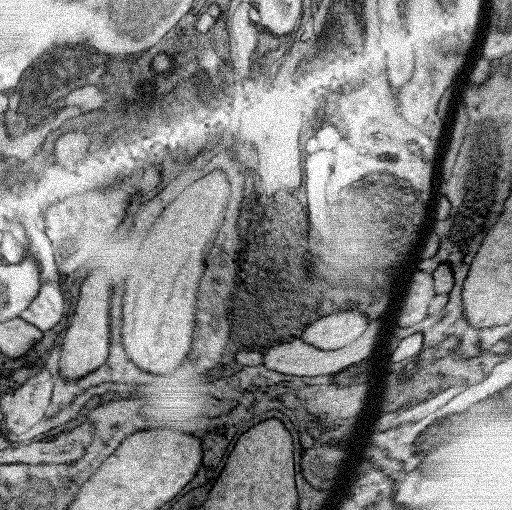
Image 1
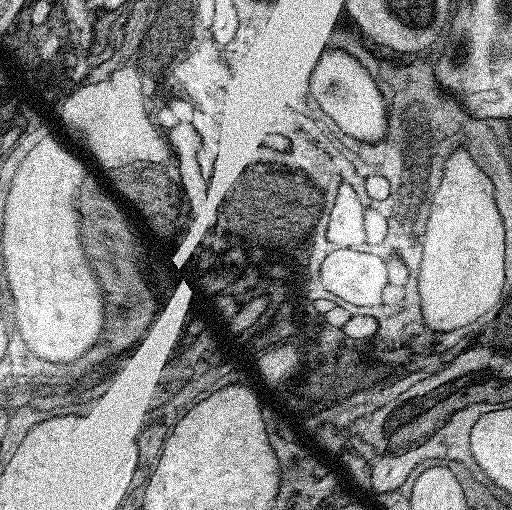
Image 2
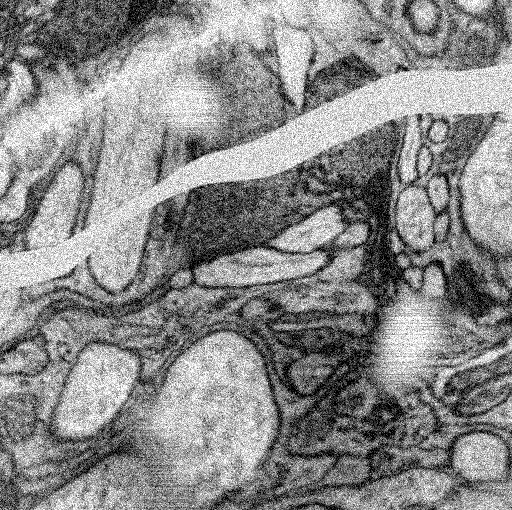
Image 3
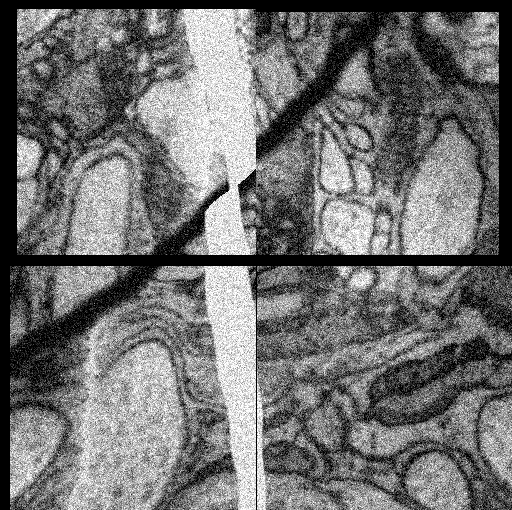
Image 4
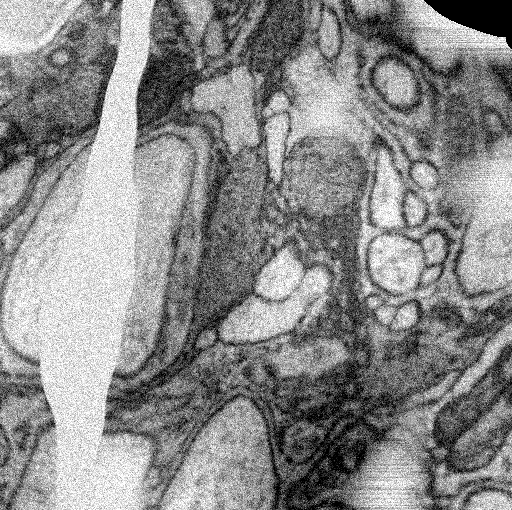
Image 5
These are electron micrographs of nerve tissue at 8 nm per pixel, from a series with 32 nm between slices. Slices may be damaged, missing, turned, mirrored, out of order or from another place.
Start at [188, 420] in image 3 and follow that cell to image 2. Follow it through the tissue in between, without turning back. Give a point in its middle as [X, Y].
[198, 502]

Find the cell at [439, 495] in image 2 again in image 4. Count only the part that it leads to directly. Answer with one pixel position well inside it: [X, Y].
[435, 482]

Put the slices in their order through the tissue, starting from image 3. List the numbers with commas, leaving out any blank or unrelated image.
3, 5, 1, 2, 4

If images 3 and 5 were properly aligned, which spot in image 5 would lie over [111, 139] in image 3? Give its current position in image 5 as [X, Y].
[45, 217]

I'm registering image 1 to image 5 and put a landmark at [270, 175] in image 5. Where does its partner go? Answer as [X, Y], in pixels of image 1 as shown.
[313, 221]

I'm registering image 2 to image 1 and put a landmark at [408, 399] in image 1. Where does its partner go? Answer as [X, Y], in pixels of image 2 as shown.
[377, 379]

